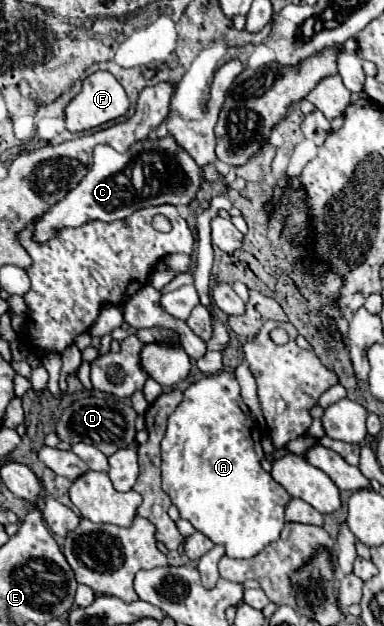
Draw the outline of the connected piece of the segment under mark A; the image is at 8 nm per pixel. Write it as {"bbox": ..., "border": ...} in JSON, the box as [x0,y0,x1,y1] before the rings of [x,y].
{"bbox":[161,370,291,558],"border":[[[223,370],[213,376],[205,376],[185,390],[181,404],[169,416],[167,432],[161,440],[163,490],[179,508],[181,518],[189,520],[195,530],[203,532],[211,542],[223,544],[231,558],[251,558],[269,542],[277,540],[285,524],[283,510],[291,498],[287,490],[263,470],[255,448],[255,440],[261,438],[261,434],[241,404],[241,390],[233,372]]]}

